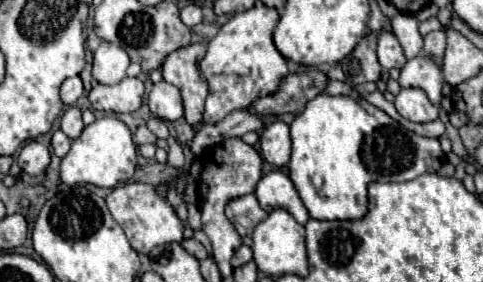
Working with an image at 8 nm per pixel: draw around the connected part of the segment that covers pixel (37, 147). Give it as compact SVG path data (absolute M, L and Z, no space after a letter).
M31 140L23 146L23 150L17 156L19 168L29 176L41 176L45 168L49 166L49 150L45 144Z

